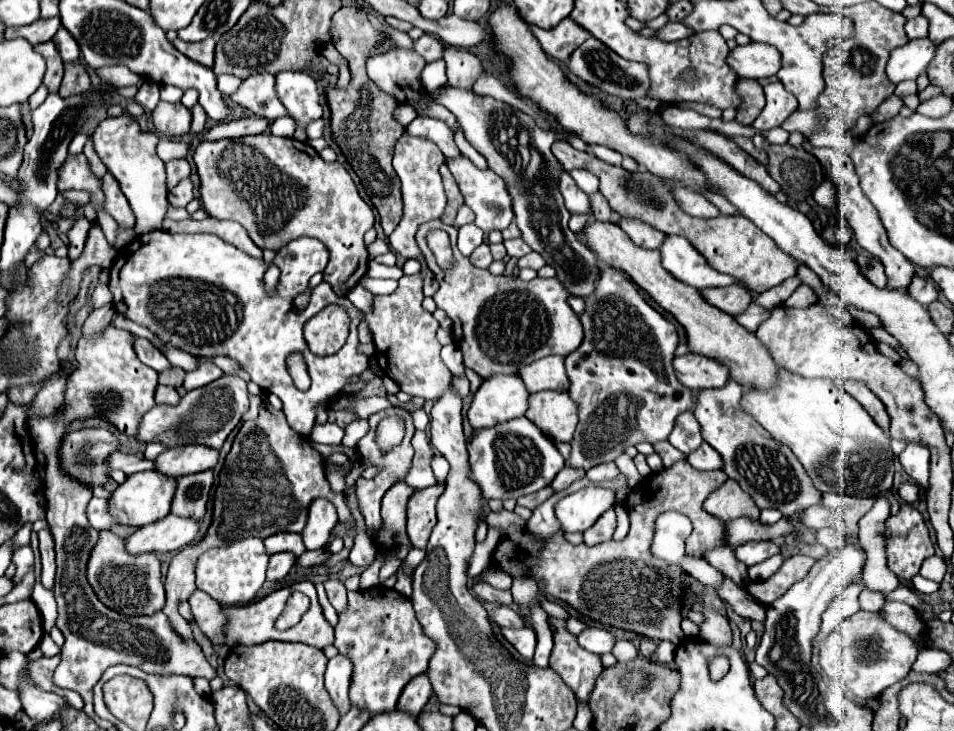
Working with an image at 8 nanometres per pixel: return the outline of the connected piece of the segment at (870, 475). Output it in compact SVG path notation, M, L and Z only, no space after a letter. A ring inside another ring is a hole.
M782 370L776 388L768 392L746 390L742 406L772 438L792 448L820 492L876 498L892 486L894 454L888 444L888 434L830 378L802 378Z

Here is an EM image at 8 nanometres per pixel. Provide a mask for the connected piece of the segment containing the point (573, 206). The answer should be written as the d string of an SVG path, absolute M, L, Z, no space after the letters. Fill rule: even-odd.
M560 172L560 194L564 196L566 200L566 208L570 212L588 212L592 214L590 210L590 202L588 202L588 196L576 186L576 182L572 180L572 176L568 172Z

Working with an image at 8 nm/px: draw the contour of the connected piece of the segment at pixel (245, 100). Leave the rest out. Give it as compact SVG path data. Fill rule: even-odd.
M268 72L248 76L236 94L232 94L232 102L252 110L256 116L276 120L282 116L288 116L288 110L276 96L276 84L274 76Z

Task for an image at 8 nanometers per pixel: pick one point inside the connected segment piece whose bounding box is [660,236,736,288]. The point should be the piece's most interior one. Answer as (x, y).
(682, 261)

